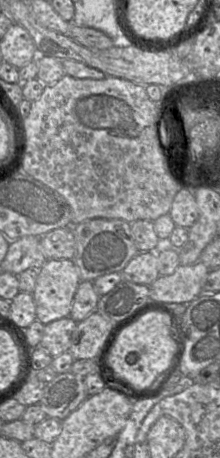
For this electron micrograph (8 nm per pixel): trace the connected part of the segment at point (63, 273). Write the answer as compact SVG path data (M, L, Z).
M48 259L38 269L36 285L31 293L36 320L46 325L69 317L81 281L79 269L72 259Z

